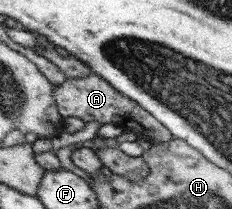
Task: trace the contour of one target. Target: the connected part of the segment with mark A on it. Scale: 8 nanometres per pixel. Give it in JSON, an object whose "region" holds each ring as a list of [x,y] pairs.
{"region":[[[98,74],[66,79],[60,86],[55,87],[54,98],[58,111],[64,118],[79,117],[84,121],[98,121],[101,125],[114,123],[123,129],[129,129],[140,140],[146,138],[152,143],[167,142],[175,138],[173,133],[156,119],[156,116],[144,109],[135,99],[121,94],[107,79]]]}

